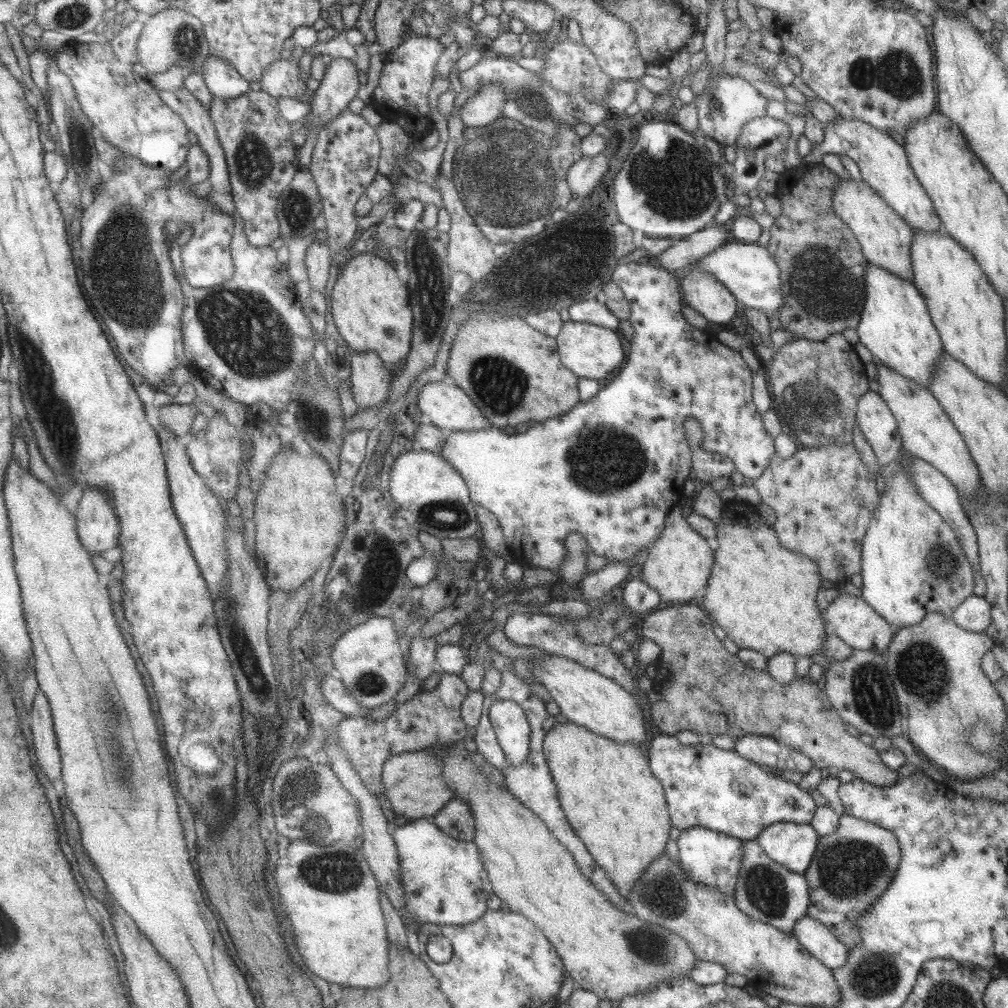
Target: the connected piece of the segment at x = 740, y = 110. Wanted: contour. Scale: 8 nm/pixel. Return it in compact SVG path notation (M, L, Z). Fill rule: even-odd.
M717 75L713 82L709 81L708 77L701 94L695 95L692 100L697 111L698 130L703 134L703 137L725 145L732 144L743 124L747 124L753 118L765 116L767 101L768 99L757 92L757 89L746 80L729 75ZM709 96L718 98L720 102L719 109L713 109L713 112L709 111L709 106L707 106Z

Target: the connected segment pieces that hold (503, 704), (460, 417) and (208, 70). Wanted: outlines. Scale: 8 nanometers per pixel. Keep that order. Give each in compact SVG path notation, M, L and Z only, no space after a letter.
M496 700L489 707L488 718L506 763L517 766L525 762L531 730L522 708L512 700Z
M447 379L428 382L417 391L417 405L435 426L450 431L478 431L489 428L483 412Z
M215 55L208 57L202 68L208 87L215 97L225 100L236 99L251 90L247 80L228 60Z

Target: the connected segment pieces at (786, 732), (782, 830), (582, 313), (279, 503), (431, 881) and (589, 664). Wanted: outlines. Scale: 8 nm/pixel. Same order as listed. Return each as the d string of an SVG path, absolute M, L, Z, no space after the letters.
M668 604L651 610L639 628L641 638L655 642L660 648L655 664L657 679L652 689L660 692L662 697L649 704L651 724L660 733L676 736L680 731L690 731L697 735L709 734L711 737L765 736L804 754L811 760L813 767L818 769L849 770L853 777L877 786L889 786L899 780L896 771L889 770L882 763L872 746L865 745L858 737L845 731L844 723L829 704L820 682L814 683L808 676L796 676L790 683L781 684L766 670L755 670L743 664L713 635L713 625L706 610L690 604Z
M773 823L755 841L773 862L802 875L811 862L818 834L810 824Z
M595 298L577 302L577 304L570 304L566 309L570 320L597 324L614 331L618 330L617 324L619 324L620 320L614 314L611 314L603 303L596 301Z
M293 447L285 448L279 452L279 456L273 460L273 466L267 470L265 482L260 485L256 494L256 515L254 523L255 533L255 557L259 561L260 568L268 577L273 591L297 592L304 584L321 568L321 564L327 560L327 556L335 553L341 540L341 528L345 530L345 522L349 515L344 515L341 523L341 503L335 486L336 473L333 472L329 462L317 452L309 455L297 452Z
M431 818L408 820L404 825L392 829L392 831L399 849L399 856L402 866L402 880L405 889L404 898L406 898L404 900L404 903L407 904L408 910L410 910L410 914L412 914L412 916L417 916L416 922L418 923L411 923L409 925L409 930L412 930L413 932L417 933L419 932L419 927L422 927L422 925L427 923L443 925L469 924L475 922L475 920L479 919L480 916L488 910L488 908L485 905L485 902L487 902L487 898L493 893L492 883L491 880L488 878L487 873L485 872L485 869L483 867L483 861L480 856L480 851L473 841L457 840L456 837L449 836L449 833L443 832L431 820Z
M540 610L540 612L538 612L537 614L528 614L528 613L514 613L512 616L508 616L506 618L506 622L503 626L503 630L504 630L504 634L505 636L511 640L511 642L513 642L513 644L516 644L518 646L527 646L527 647L534 647L534 648L538 648L540 650L546 651L549 655L550 654L554 654L557 656L564 656L566 659L569 660L574 660L575 662L578 662L579 664L582 664L585 668L594 670L595 672L598 672L599 674L602 674L603 676L606 676L607 678L610 678L611 680L613 680L613 682L615 682L615 684L619 684L621 685L621 688L625 689L626 691L630 691L632 692L634 690L635 687L635 680L632 677L632 669L633 668L626 668L622 663L621 663L621 659L619 655L616 655L616 652L612 652L611 647L609 646L605 646L604 644L587 644L586 642L583 642L576 633L576 630L574 629L574 626L571 623L568 623L568 620L566 619L566 617L571 617L571 616L564 616L562 617L561 615L550 615L546 612L543 612L542 610Z

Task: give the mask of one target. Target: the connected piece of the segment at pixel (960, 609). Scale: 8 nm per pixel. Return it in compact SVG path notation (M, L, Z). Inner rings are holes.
M975 595L968 596L952 610L953 622L967 632L985 632L991 622L990 604Z

